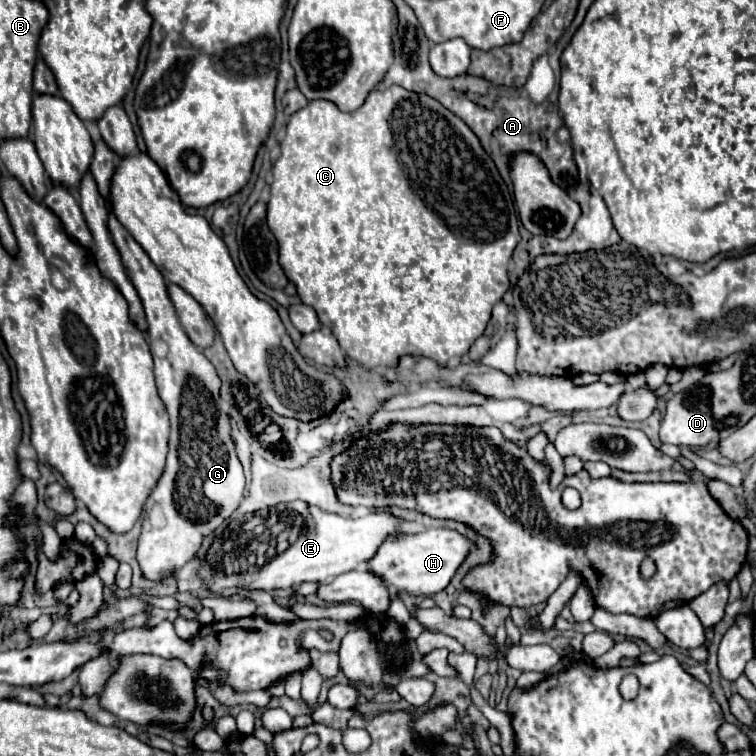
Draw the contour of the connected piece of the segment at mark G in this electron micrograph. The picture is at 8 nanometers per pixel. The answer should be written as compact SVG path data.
M109 214L109 230L113 234L113 242L121 252L123 264L129 272L129 278L133 286L139 292L139 298L143 300L145 316L149 322L149 348L155 362L155 380L157 380L157 394L163 400L169 418L171 418L171 438L169 438L169 456L167 466L157 482L157 488L151 492L145 504L145 518L143 528L139 534L139 546L137 546L137 560L141 566L141 572L147 580L165 580L169 576L179 576L181 568L187 566L197 558L197 552L203 544L203 540L213 534L217 528L221 528L229 516L239 508L243 500L243 488L245 488L245 474L243 466L235 452L235 442L231 438L231 424L229 418L217 408L219 402L219 388L221 380L215 372L215 366L199 352L199 348L187 338L173 302L169 300L165 280L161 272L155 268L155 264L145 256L143 248L125 232L121 222L115 218L115 214Z

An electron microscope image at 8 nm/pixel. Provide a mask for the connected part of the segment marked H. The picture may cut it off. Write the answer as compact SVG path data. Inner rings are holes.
M429 528L423 532L389 536L389 540L385 540L385 544L381 544L381 548L377 550L377 556L369 560L369 568L401 594L431 596L447 588L457 568L463 564L463 560L469 556L473 548L475 542L459 534L457 530Z

